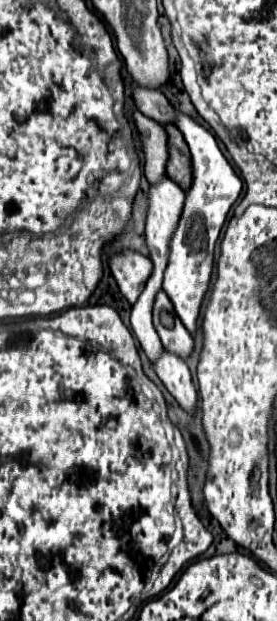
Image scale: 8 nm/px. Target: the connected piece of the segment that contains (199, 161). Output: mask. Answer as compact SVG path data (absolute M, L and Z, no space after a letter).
M177 113L177 127L185 135L185 141L191 149L193 159L193 185L187 191L185 209L181 215L181 223L171 239L169 247L169 265L165 269L165 281L163 289L167 297L171 299L177 317L187 327L191 335L197 331L197 319L201 311L201 303L205 299L205 293L209 289L211 273L213 273L213 257L215 257L215 243L219 239L221 227L227 219L229 209L237 201L241 193L241 179L221 153L215 137L203 129L199 123L195 123L185 113Z

